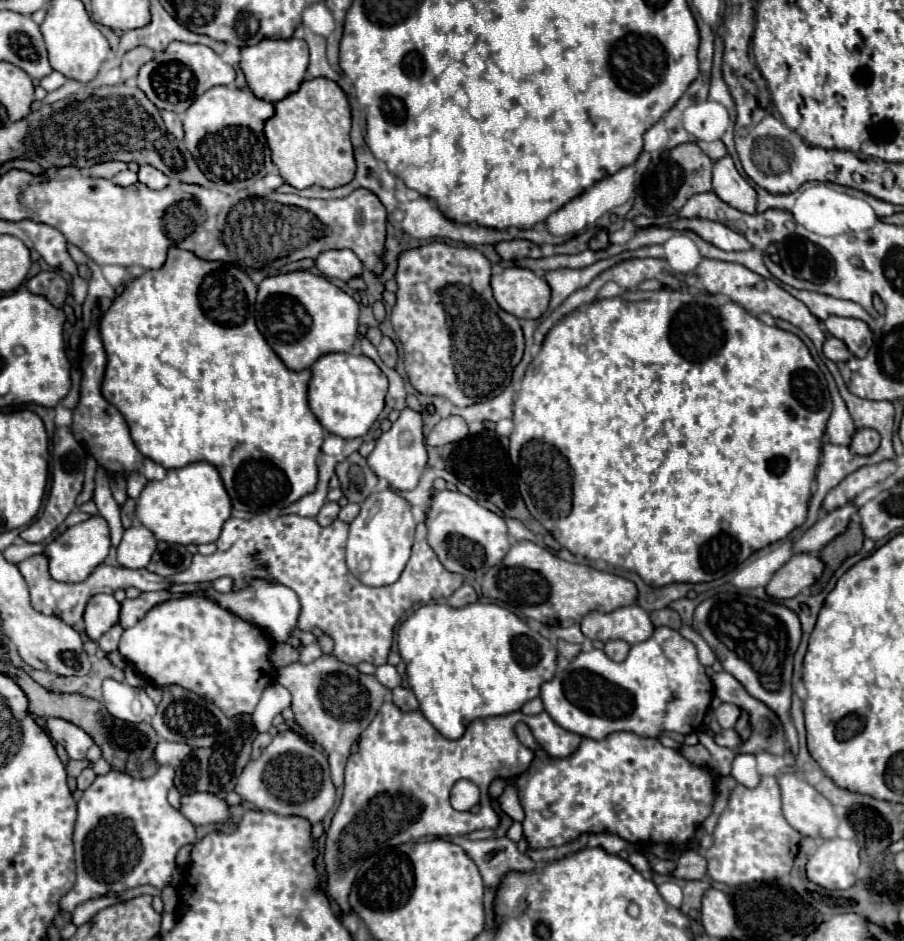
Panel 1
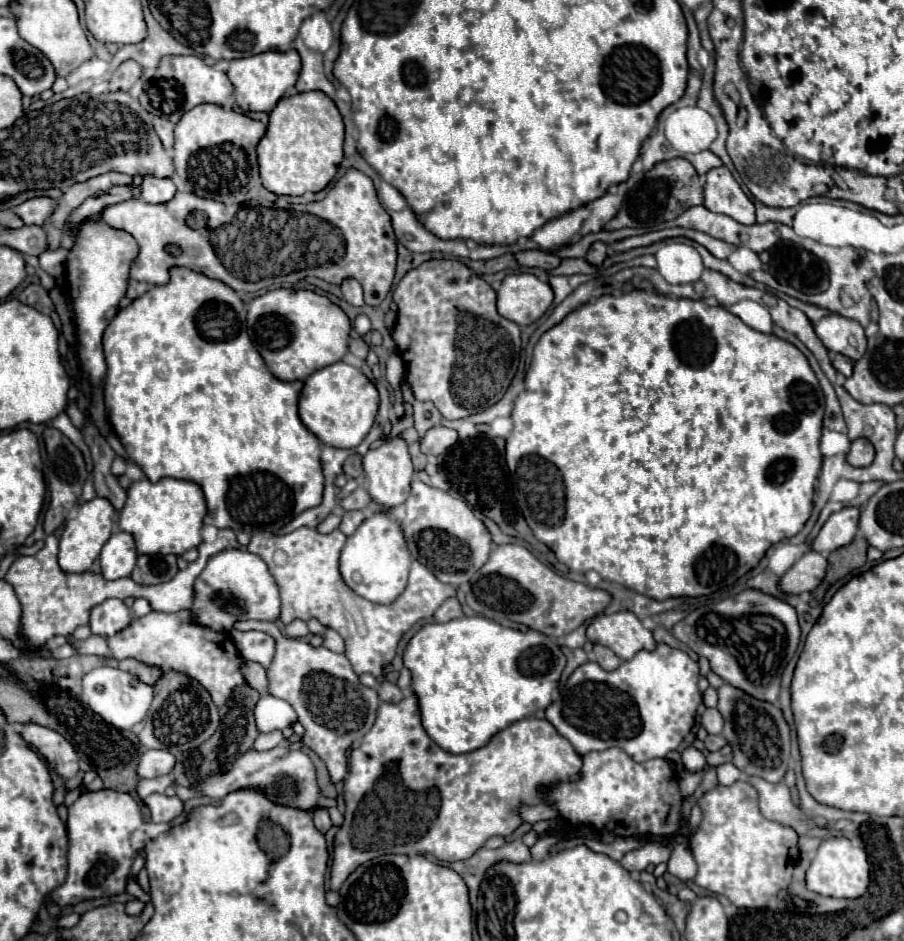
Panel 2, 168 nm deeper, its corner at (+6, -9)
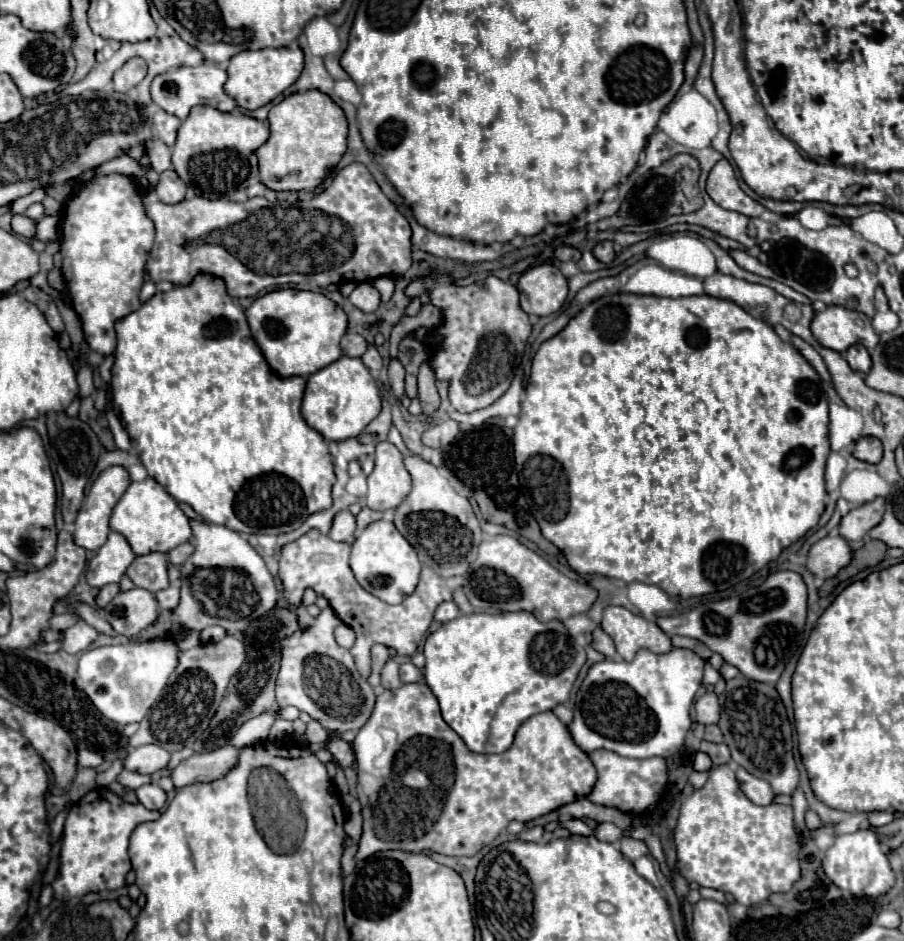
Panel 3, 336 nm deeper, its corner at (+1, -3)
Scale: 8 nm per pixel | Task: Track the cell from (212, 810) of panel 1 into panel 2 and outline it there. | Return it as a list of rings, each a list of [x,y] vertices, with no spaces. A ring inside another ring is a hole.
[[[149,795],[145,799],[145,803],[151,809],[151,819],[155,823],[171,823],[175,817],[179,817],[183,813],[183,801],[179,797],[165,797],[165,795]]]

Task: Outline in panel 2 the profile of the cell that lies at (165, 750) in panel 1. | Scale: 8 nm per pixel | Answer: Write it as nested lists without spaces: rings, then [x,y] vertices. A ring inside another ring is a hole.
[[[145,751],[139,763],[139,777],[159,777],[171,773],[175,767],[175,757],[169,751]]]

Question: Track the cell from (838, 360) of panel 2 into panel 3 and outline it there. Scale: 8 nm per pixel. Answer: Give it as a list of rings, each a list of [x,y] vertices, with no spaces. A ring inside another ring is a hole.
[[[852,345],[852,347],[846,351],[846,361],[850,363],[850,367],[852,367],[854,371],[864,371],[864,373],[868,373],[870,367],[872,367],[870,353],[868,353],[866,347],[862,347],[862,345]]]

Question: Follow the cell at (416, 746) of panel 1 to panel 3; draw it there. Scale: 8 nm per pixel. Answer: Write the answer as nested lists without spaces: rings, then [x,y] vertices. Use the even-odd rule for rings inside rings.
[[[412,683],[412,685],[402,685],[400,689],[396,691],[384,691],[382,695],[376,697],[376,705],[374,705],[374,711],[368,719],[368,723],[360,729],[356,738],[352,742],[352,749],[356,756],[355,768],[358,775],[358,799],[362,803],[362,815],[364,815],[364,833],[362,833],[362,839],[360,839],[360,849],[356,853],[356,859],[362,861],[362,859],[368,859],[370,855],[374,855],[376,851],[388,851],[388,849],[400,849],[400,851],[410,851],[410,853],[422,853],[422,851],[434,851],[434,853],[442,853],[442,855],[456,855],[456,857],[470,857],[470,855],[476,855],[484,845],[492,843],[504,829],[510,821],[522,821],[522,823],[528,823],[532,819],[538,819],[542,815],[548,815],[552,811],[556,811],[558,807],[566,805],[566,803],[572,803],[576,799],[584,799],[590,795],[590,791],[594,789],[596,785],[596,769],[590,761],[590,757],[574,743],[574,739],[570,737],[570,731],[568,727],[552,713],[552,711],[546,711],[546,713],[540,713],[540,715],[534,715],[532,719],[528,719],[516,733],[516,739],[514,739],[514,745],[502,753],[502,755],[480,755],[480,753],[474,753],[466,747],[466,743],[456,735],[456,731],[442,719],[440,715],[440,707],[438,707],[438,699],[434,697],[434,693],[430,691],[430,687],[426,683]],[[398,739],[404,739],[404,743],[408,745],[412,741],[412,751],[418,751],[416,755],[416,761],[418,761],[418,767],[412,767],[406,771],[406,775],[390,775],[390,746],[391,745],[391,767],[392,761],[394,761],[394,755],[398,751]]]

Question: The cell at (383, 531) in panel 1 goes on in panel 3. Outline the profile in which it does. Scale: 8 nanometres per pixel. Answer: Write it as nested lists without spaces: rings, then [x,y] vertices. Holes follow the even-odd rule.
[[[376,521],[358,535],[356,543],[352,545],[350,567],[352,567],[358,583],[368,593],[372,593],[374,597],[378,597],[390,605],[398,605],[408,595],[412,595],[418,585],[418,575],[420,575],[420,561],[418,561],[414,547],[398,533],[394,523],[390,523],[390,521]],[[376,579],[384,579],[382,587],[374,585]]]

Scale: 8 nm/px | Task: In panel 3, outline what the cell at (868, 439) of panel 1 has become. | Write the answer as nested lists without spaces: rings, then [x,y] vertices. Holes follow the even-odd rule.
[[[860,437],[856,441],[854,457],[866,463],[878,463],[882,459],[882,443],[876,437]]]

